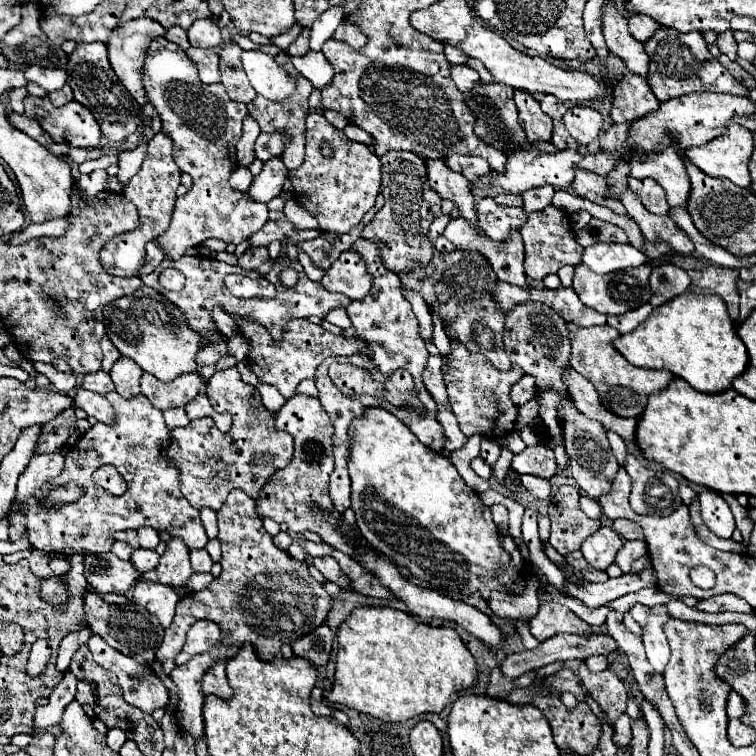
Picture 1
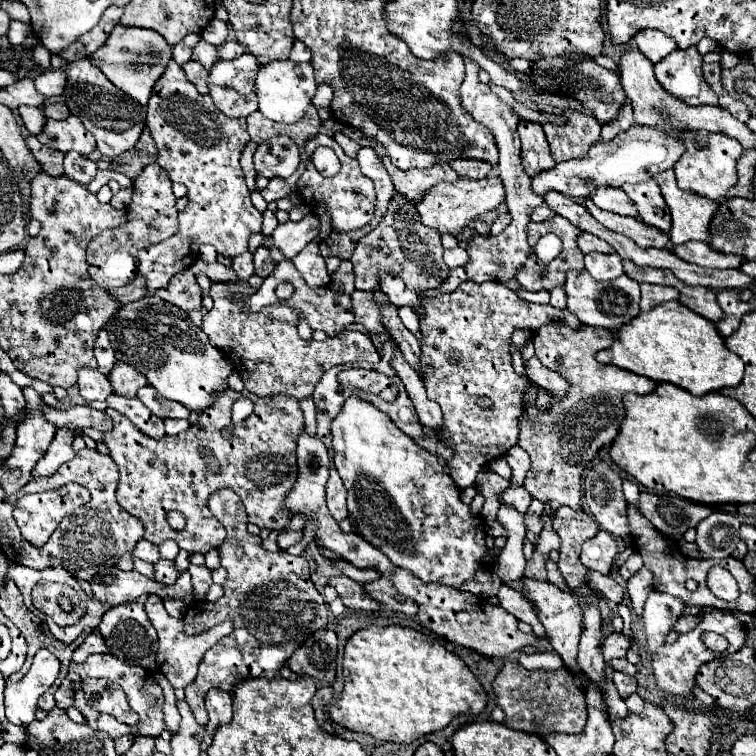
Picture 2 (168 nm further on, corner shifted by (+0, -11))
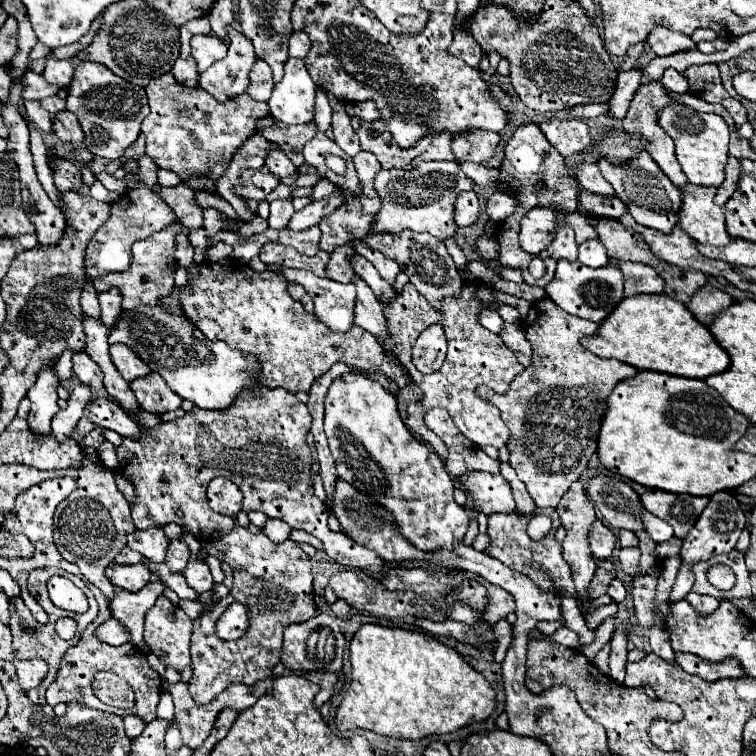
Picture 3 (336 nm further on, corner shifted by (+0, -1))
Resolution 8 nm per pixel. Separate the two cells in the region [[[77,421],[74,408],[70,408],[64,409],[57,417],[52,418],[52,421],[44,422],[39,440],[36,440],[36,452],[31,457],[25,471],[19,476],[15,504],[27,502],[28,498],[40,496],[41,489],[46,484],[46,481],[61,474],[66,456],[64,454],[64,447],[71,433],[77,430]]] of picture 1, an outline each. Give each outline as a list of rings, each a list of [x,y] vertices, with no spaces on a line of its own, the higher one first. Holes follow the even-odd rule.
[[[74,408],[64,409],[52,421],[44,422],[39,440],[36,440],[36,452],[58,452],[66,446],[71,433],[77,430],[78,419]]]
[[[64,448],[58,449],[58,452],[34,452],[25,471],[19,476],[15,504],[40,496],[46,481],[59,476],[63,471],[65,456]]]

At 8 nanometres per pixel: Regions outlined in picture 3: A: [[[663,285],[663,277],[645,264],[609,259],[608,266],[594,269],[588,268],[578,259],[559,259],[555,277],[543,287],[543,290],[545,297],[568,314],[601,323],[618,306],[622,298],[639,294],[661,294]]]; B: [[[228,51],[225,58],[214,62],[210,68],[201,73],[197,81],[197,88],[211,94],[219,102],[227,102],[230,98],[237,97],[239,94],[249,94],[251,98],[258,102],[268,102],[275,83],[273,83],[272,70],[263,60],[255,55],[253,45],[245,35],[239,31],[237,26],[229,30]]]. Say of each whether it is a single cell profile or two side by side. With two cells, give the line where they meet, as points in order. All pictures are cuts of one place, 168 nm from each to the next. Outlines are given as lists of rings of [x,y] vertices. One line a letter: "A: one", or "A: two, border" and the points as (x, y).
A: two, border (609, 265), (614, 265), (622, 273), (622, 294), (624, 296)
B: two, border (258, 60), (250, 68), (246, 92)

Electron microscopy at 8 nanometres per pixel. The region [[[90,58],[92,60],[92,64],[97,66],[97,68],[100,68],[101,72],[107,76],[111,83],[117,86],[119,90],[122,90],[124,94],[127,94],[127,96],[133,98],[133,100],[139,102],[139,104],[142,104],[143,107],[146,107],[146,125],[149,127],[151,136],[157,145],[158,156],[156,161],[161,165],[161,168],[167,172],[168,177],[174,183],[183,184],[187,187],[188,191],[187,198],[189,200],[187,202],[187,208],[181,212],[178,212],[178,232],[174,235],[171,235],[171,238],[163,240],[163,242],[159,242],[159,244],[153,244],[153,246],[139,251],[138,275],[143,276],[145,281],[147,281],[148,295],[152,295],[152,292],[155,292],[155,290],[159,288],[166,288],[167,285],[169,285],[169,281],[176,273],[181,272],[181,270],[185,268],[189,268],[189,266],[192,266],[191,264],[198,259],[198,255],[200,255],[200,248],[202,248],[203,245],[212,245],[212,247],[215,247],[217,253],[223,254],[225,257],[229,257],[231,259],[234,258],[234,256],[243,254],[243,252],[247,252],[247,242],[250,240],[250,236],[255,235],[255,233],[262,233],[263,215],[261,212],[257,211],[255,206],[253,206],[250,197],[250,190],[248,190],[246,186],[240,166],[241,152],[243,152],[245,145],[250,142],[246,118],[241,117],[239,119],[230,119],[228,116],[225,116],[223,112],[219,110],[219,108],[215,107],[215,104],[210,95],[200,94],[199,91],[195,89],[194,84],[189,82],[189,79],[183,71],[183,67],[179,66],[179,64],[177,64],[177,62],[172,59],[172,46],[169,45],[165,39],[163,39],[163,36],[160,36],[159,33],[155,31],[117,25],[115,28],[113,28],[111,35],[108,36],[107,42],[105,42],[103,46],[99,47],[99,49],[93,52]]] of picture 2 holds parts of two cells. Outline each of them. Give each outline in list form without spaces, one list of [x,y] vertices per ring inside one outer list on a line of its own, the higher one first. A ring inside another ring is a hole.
[[[117,25],[107,42],[91,54],[92,64],[124,94],[146,107],[155,81],[172,60],[172,46],[159,33],[143,28]]]
[[[170,60],[163,74],[159,76],[146,104],[146,125],[157,145],[157,162],[167,172],[174,183],[187,187],[187,208],[178,212],[178,232],[171,238],[153,244],[139,251],[138,275],[147,281],[148,295],[159,288],[166,288],[176,274],[198,259],[203,245],[212,245],[216,252],[225,257],[234,258],[247,252],[247,242],[251,235],[262,233],[263,215],[253,206],[250,190],[246,186],[240,166],[240,156],[245,145],[250,142],[246,118],[230,119],[215,104],[210,95],[200,94],[194,84],[189,82],[183,67]]]

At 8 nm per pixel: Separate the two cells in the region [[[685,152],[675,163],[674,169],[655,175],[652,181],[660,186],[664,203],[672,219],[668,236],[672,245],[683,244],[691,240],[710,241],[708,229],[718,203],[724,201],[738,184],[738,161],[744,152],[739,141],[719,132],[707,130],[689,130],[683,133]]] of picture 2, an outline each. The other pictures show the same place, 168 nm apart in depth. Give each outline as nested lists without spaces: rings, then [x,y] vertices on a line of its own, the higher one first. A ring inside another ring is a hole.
[[[700,129],[684,132],[682,140],[686,149],[674,166],[679,188],[699,193],[714,202],[724,201],[738,184],[738,161],[744,152],[742,144],[722,133]]]
[[[674,169],[663,171],[651,180],[660,186],[664,203],[670,211],[672,225],[668,236],[672,245],[691,240],[710,241],[708,229],[718,202],[679,188]]]

